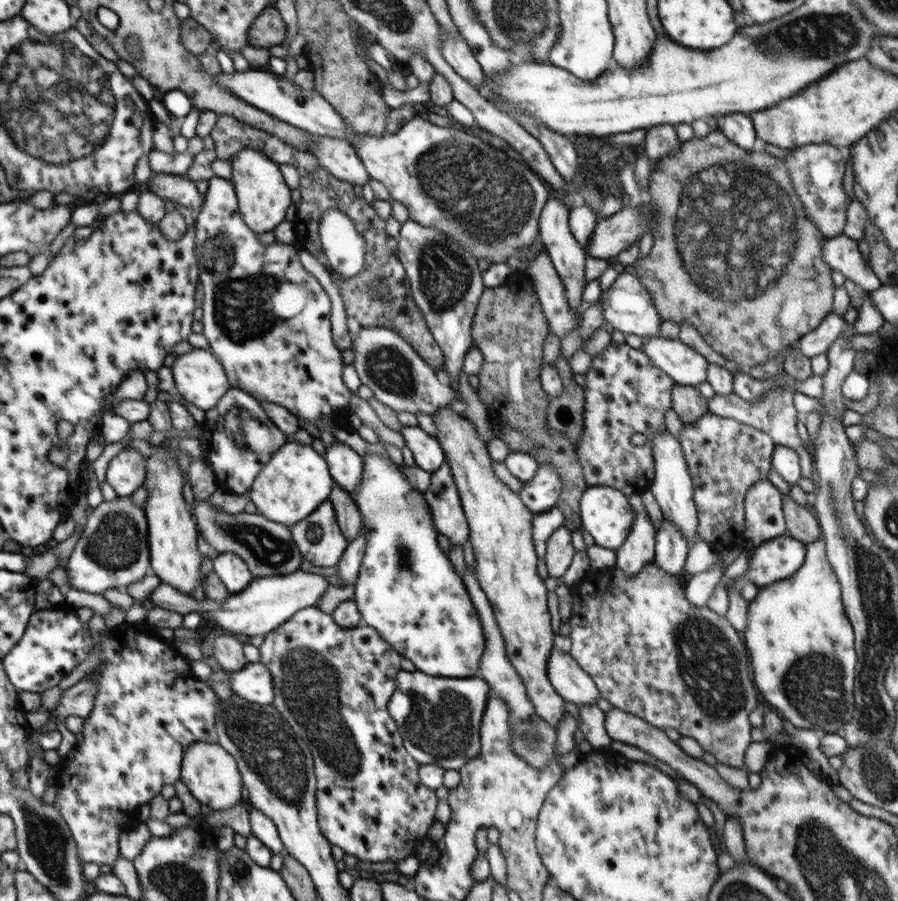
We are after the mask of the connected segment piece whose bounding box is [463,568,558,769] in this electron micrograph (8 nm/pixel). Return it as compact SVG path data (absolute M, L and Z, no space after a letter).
M466 570L464 572L463 584L467 586L468 594L472 600L474 608L477 610L477 614L481 620L487 643L482 655L480 663L480 671L478 671L478 677L492 690L492 694L504 699L509 706L510 716L509 725L513 732L513 751L518 753L524 760L529 762L530 766L535 769L541 769L547 765L547 762L555 755L555 744L557 743L557 731L556 727L550 726L545 720L542 720L537 714L535 709L531 705L530 699L526 696L524 683L512 663L508 660L505 653L504 639L500 628L498 628L497 622L490 606L490 602L481 589L480 584L475 576L475 572Z

